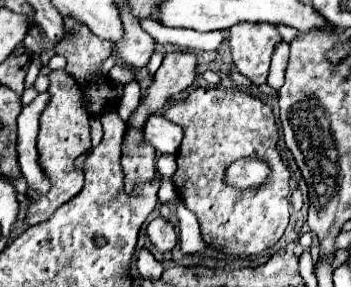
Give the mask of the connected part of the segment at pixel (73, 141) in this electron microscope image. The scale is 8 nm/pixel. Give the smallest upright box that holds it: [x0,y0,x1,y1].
[26,69,90,225]

